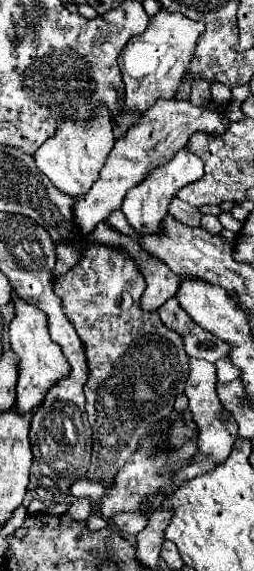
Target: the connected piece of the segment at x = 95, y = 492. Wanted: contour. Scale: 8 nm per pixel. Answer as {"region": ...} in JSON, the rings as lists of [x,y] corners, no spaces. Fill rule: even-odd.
{"region":[[[86,477],[74,482],[70,491],[76,498],[83,498],[85,496],[91,498],[94,502],[101,501],[101,498],[105,495],[103,484],[98,481],[90,481]]]}

